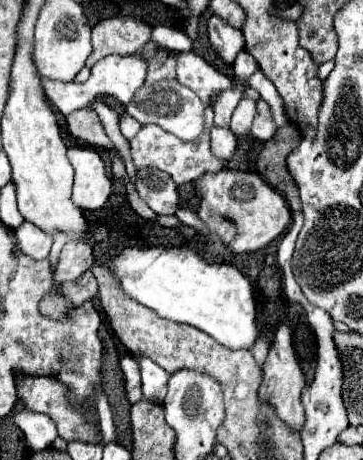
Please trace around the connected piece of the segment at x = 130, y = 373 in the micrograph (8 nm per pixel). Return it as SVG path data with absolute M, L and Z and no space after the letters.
M124 356L120 358L120 368L124 372L126 378L126 392L128 392L128 400L130 404L136 404L142 400L142 384L140 384L140 366L132 356Z

